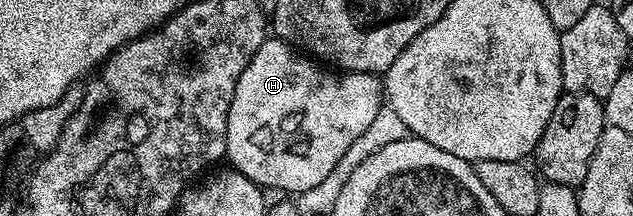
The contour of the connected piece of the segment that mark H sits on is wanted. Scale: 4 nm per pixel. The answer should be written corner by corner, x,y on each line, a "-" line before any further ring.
267,38
251,62
247,62
247,70
239,74
239,82
235,82
235,98
231,98
231,110
227,114
225,155
236,171
251,178
262,189
278,188
281,194
300,194
321,183
334,170
351,142
374,121
382,105
383,80
380,75
346,71
338,74
326,70
293,45

